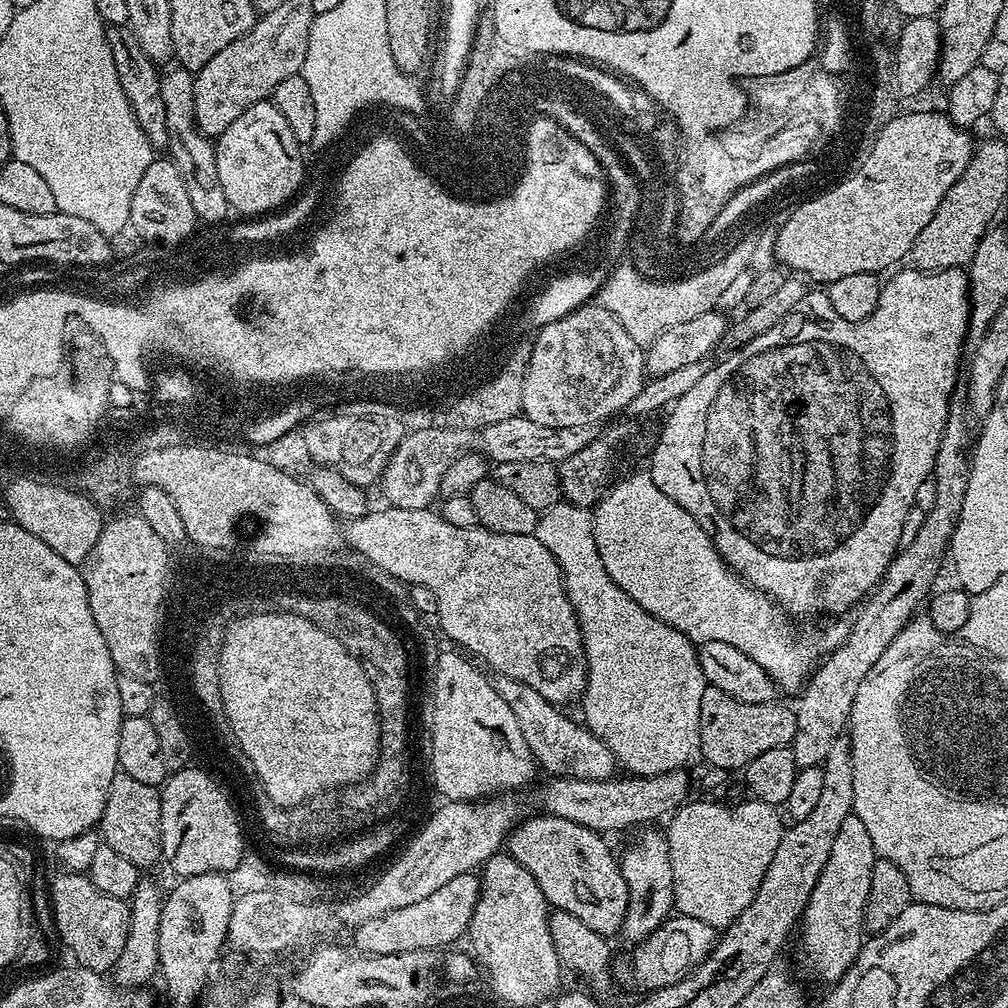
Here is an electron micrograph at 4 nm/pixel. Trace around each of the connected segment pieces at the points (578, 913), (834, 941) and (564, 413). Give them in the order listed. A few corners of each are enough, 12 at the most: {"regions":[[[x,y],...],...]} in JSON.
{"regions":[[[536,814],[506,841],[553,909],[611,937],[628,883],[603,835]],[[846,817],[798,925],[800,956],[831,986],[866,939],[877,859]],[[598,302],[531,337],[522,414],[600,426],[644,388],[645,349]]]}

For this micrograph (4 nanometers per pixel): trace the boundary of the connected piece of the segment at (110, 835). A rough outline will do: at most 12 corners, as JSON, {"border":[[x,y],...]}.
{"border":[[117,771],[98,825],[136,868],[161,863],[158,789]]}

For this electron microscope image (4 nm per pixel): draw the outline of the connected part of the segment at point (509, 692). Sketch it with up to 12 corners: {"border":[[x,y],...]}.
{"border":[[517,679],[491,683],[543,771],[606,780],[618,765],[583,723]]}

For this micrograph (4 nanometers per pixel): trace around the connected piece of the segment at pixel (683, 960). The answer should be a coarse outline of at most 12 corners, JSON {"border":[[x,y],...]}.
{"border":[[679,914],[631,945],[620,972],[643,990],[689,976],[717,929]]}

